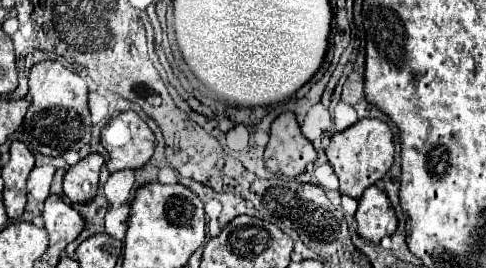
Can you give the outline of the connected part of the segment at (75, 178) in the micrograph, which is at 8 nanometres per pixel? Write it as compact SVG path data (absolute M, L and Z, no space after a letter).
M97 153L81 159L75 167L71 167L65 173L63 193L73 203L89 203L97 193L101 165L103 165L103 157L97 155Z

